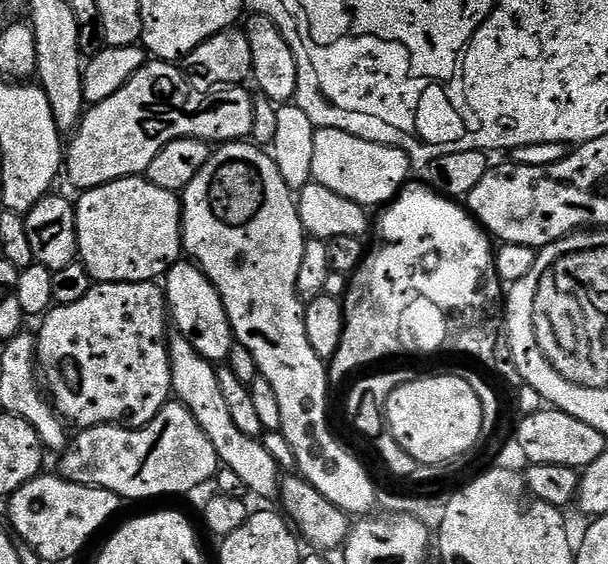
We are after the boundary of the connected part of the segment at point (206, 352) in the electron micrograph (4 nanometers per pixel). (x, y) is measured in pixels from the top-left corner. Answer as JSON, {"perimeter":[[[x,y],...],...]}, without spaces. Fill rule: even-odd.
{"perimeter":[[[188,259],[177,261],[174,267],[168,269],[166,280],[163,282],[162,288],[168,298],[168,305],[171,316],[174,318],[175,328],[177,325],[177,327],[180,328],[177,330],[188,338],[192,346],[195,347],[207,361],[213,363],[227,362],[229,358],[231,358],[234,348],[232,325],[228,321],[226,307],[222,303],[222,299],[214,287],[214,283],[202,272],[200,266]]]}

